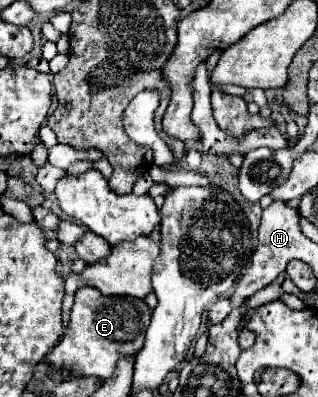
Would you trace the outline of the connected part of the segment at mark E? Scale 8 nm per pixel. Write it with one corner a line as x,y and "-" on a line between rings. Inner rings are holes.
81,287
75,293
71,321
65,337
55,345
47,363
53,367
67,367
75,375
95,375
111,379
121,357
135,357
145,341
145,331
151,321
151,309
143,299
135,297
107,297
99,289

